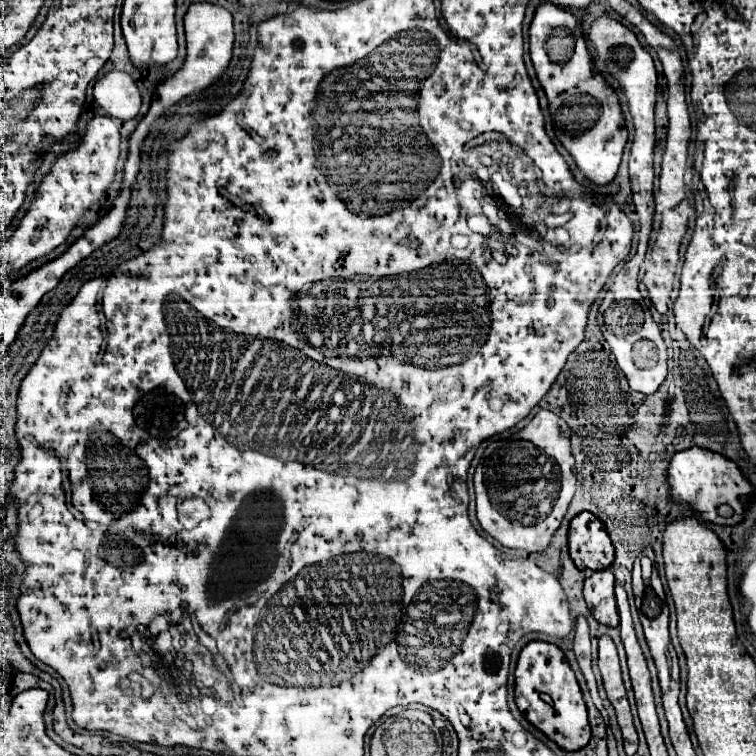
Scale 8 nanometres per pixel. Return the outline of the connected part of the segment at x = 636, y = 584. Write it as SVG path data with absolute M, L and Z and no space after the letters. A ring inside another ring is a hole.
M637 557L635 567L633 567L633 593L635 593L635 601L639 603L639 607L643 605L645 591L647 591L647 585L645 585L643 575L641 575L641 565L639 565L639 557Z

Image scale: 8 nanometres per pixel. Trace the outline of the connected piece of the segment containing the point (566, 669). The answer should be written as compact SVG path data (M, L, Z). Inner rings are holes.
M533 641L523 647L515 669L515 703L527 721L545 733L551 741L555 741L561 749L579 751L589 743L591 727L587 721L587 707L575 673L571 671L563 651L557 645ZM541 693L549 693L553 697L553 707L539 699Z

